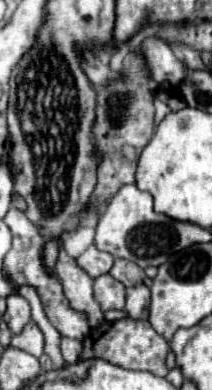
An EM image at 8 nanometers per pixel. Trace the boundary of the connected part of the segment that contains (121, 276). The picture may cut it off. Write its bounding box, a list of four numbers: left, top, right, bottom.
[110,260,144,286]

